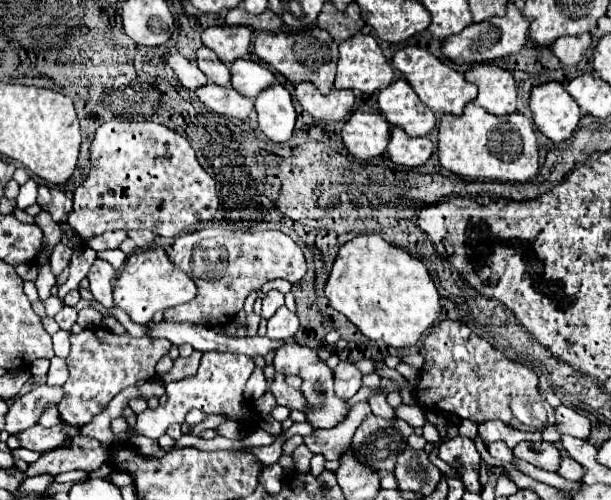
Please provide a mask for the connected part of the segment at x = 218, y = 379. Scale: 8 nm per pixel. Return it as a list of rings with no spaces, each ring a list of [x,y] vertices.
[[[220,351],[204,353],[198,375],[182,379],[182,381],[174,381],[174,385],[168,385],[166,387],[168,389],[166,403],[162,403],[158,409],[146,409],[144,413],[140,413],[134,425],[128,425],[128,429],[124,433],[114,435],[114,443],[128,441],[130,431],[158,439],[160,435],[166,433],[168,425],[182,421],[190,409],[200,409],[206,415],[226,415],[234,421],[242,421],[244,429],[252,429],[254,421],[248,417],[252,413],[252,409],[244,399],[244,385],[246,385],[248,377],[252,375],[252,371],[254,371],[254,361],[248,355],[220,353]]]

